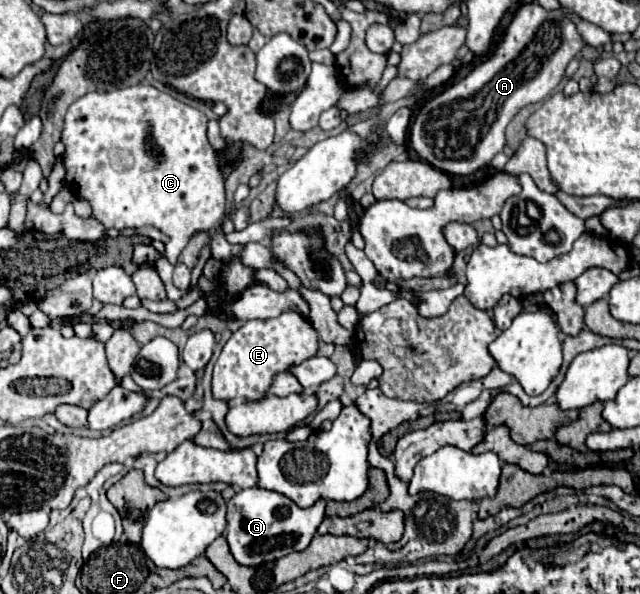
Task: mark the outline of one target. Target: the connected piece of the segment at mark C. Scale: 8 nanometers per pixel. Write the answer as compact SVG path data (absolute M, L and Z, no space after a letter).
M134 85L126 89L116 89L110 93L88 93L74 101L68 107L66 119L64 119L64 131L62 131L62 143L66 145L64 153L64 167L66 167L66 187L80 199L86 199L92 205L94 219L98 219L104 227L154 227L162 231L168 241L164 243L164 255L174 265L182 249L188 245L194 233L208 233L210 247L214 251L214 257L224 263L224 259L232 259L232 255L240 255L240 263L244 267L252 269L272 269L282 279L286 279L290 289L300 291L302 299L310 305L310 323L320 333L320 339L324 343L332 345L354 345L354 333L344 329L336 321L336 313L330 307L330 297L326 297L320 291L312 291L284 267L284 263L276 263L272 259L272 251L266 243L248 243L248 245L232 245L222 235L222 217L224 217L224 177L218 167L216 153L212 145L206 139L206 125L208 117L174 99L168 93L158 91L152 85Z

